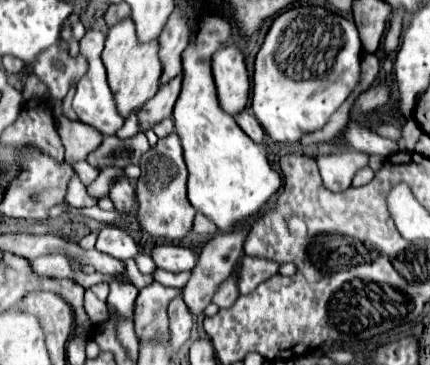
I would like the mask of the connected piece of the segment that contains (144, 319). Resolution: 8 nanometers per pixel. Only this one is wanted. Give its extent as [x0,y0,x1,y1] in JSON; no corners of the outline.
[134,280,182,340]

